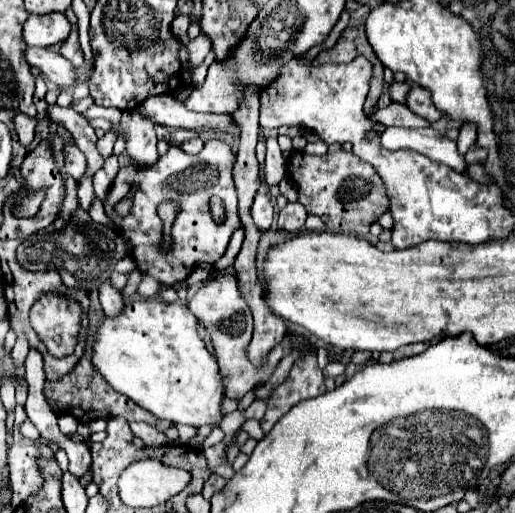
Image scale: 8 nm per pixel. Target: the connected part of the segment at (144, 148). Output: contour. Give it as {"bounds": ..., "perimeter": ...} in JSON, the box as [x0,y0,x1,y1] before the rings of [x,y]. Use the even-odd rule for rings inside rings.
{"bounds":[116,111,158,165],"perimeter":[[[124,111],[122,121],[116,133],[122,133],[126,139],[126,149],[134,165],[152,165],[158,159],[156,151],[156,123],[142,115]]]}

